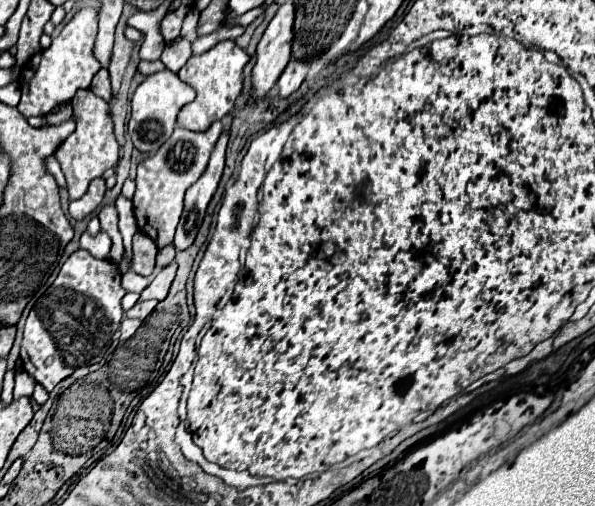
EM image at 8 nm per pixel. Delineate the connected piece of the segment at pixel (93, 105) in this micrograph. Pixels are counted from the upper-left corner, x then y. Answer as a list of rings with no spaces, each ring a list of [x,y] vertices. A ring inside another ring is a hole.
[[[85,89],[73,97],[71,107],[73,107],[73,115],[77,121],[77,129],[73,131],[73,135],[67,141],[63,141],[57,147],[55,157],[57,157],[57,161],[65,173],[69,199],[79,199],[85,195],[89,183],[95,177],[101,177],[107,169],[115,167],[115,163],[119,161],[119,143],[113,135],[111,111],[109,111],[107,101],[99,99],[93,91]]]

